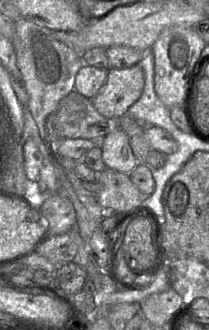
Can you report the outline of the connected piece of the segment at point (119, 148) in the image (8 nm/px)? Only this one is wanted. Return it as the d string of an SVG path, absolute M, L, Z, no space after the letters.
M114 122L113 130L102 139L102 156L107 168L130 173L139 164L127 134Z

